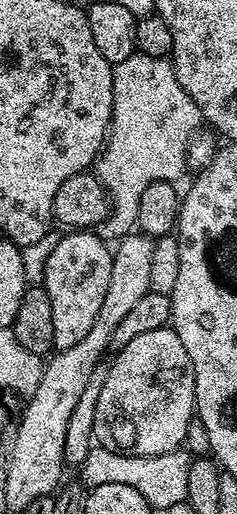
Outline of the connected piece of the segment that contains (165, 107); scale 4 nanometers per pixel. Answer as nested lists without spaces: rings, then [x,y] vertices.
[[[135,53],[113,64],[114,104],[110,134],[96,160],[98,180],[110,194],[110,218],[100,224],[100,234],[107,241],[131,234],[137,224],[136,209],[148,185],[156,181],[178,181],[188,171],[186,154],[190,142],[199,134],[204,120],[200,109],[176,81],[173,62]]]

